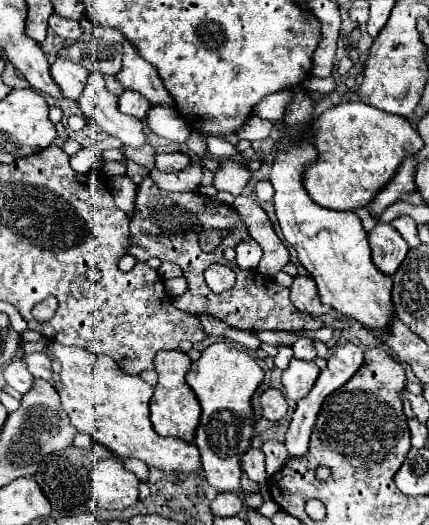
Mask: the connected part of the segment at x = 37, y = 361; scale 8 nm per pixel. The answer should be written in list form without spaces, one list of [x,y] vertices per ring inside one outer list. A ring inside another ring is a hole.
[[[43,352],[25,354],[23,360],[27,362],[27,369],[35,378],[51,380],[53,370],[51,370],[51,358]]]

